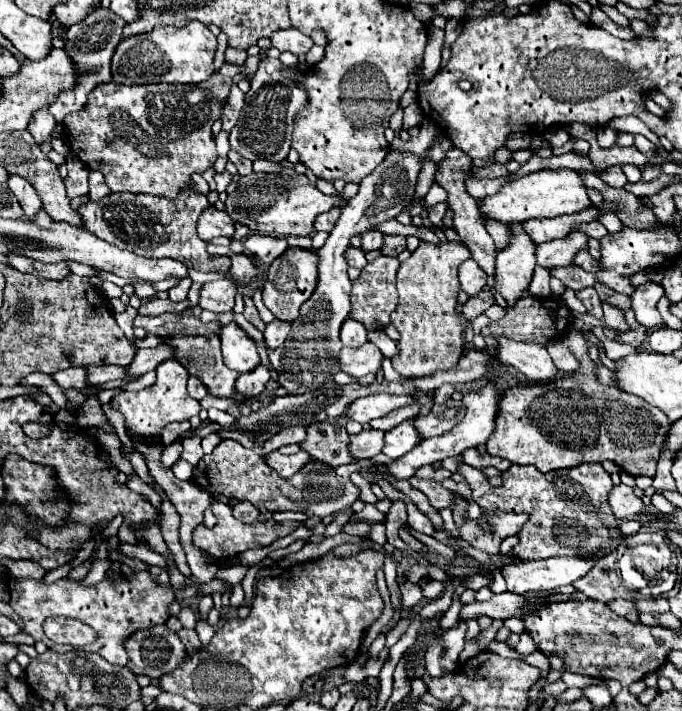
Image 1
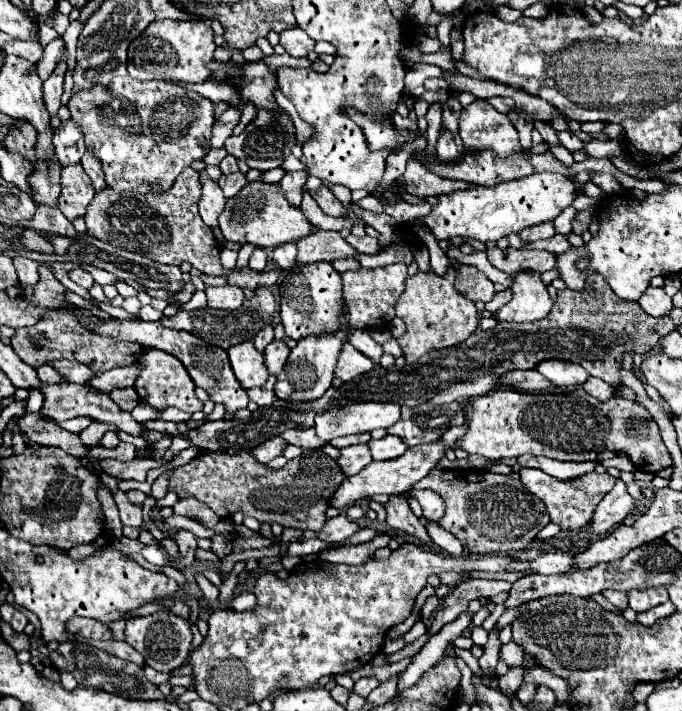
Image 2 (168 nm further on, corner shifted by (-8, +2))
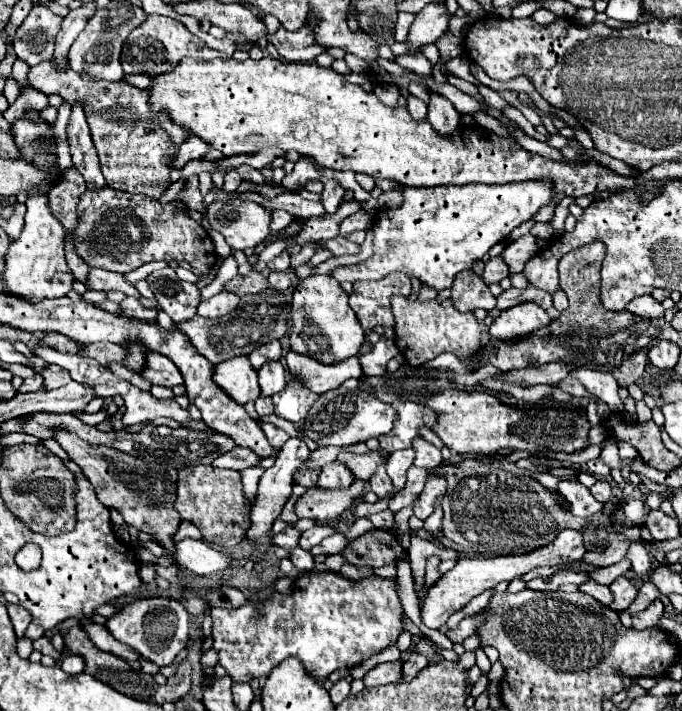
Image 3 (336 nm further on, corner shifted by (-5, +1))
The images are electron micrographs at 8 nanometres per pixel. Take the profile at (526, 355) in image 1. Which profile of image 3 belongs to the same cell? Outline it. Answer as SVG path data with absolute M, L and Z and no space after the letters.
M577 368L577 370L571 372L571 376L581 380L583 386L593 396L597 396L601 402L609 404L611 412L615 412L615 414L623 412L623 400L619 398L619 384L613 378L613 374L591 370L591 368Z

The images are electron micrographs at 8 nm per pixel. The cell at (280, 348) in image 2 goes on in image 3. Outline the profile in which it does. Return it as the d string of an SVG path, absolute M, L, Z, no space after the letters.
M267 362L259 370L259 386L263 396L273 396L285 386L285 368L281 362Z

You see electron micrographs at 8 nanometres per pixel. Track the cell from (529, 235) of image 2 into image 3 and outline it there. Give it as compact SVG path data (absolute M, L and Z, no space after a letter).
M525 234L525 236L517 238L515 242L507 244L501 256L503 256L503 262L507 264L509 272L515 274L515 272L523 272L527 260L531 260L535 254L537 254L537 242L531 234Z

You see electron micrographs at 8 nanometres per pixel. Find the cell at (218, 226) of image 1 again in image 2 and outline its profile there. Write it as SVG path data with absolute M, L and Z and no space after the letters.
M200 171L202 175L202 187L204 187L204 193L202 193L202 201L200 201L200 215L202 215L202 221L208 225L208 227L218 227L218 215L220 211L224 209L224 195L222 195L222 189L218 187L218 183L214 183L206 171Z

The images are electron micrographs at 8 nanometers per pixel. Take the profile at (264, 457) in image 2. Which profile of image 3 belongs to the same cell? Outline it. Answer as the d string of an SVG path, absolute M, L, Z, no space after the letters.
M233 448L221 456L217 456L211 466L215 468L229 468L229 470L245 470L245 468L251 468L255 466L255 462L259 462L259 458L255 458L255 454L251 454L251 450L243 450L243 448Z

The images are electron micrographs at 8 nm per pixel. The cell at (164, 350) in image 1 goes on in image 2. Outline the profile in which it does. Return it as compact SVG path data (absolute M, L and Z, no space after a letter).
M128 365L128 367L118 367L118 369L112 369L112 371L106 371L106 373L98 373L98 377L94 377L88 385L90 387L96 387L100 391L106 391L110 393L112 389L122 389L122 387L132 387L136 377L140 373L140 365Z

